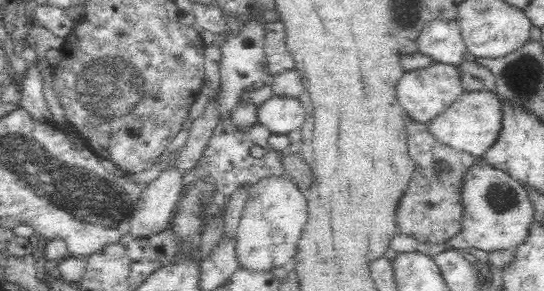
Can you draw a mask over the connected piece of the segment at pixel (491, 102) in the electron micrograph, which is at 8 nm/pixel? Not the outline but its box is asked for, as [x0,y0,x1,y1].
[427,89,501,156]

